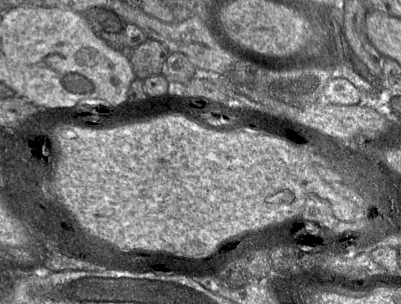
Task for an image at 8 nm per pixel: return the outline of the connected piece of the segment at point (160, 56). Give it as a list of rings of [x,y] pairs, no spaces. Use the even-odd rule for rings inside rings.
[[[148,38],[141,45],[129,50],[129,59],[136,77],[144,80],[161,74],[169,54],[170,51],[165,45]]]

